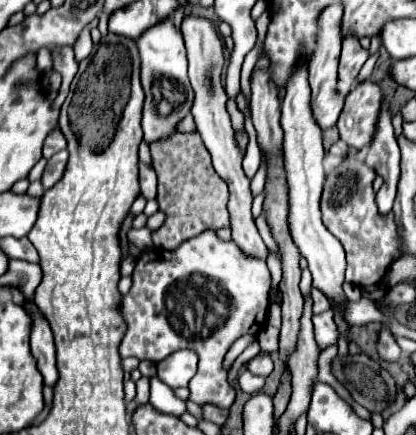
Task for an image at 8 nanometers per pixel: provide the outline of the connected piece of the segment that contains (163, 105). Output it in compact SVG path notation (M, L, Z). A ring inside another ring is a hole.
M173 17L163 19L149 27L141 39L135 41L141 55L141 85L145 91L143 103L143 139L153 143L157 139L169 137L177 121L189 115L189 107L193 103L193 89L187 79L187 49L183 33L175 27Z

